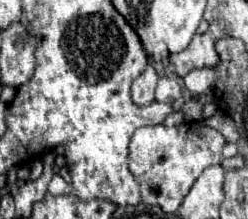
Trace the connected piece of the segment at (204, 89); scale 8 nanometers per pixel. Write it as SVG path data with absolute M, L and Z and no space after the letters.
M195 69L195 71L187 73L183 77L183 81L193 97L209 95L209 93L213 93L213 87L215 87L215 71L213 69Z

